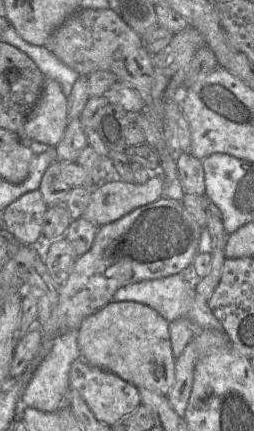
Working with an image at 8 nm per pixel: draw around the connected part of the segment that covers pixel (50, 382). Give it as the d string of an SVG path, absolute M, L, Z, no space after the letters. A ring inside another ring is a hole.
M78 329L66 331L52 339L47 352L36 363L35 369L22 395L22 406L43 412L58 411L67 401L70 389L69 372L72 364L80 358L77 341Z

